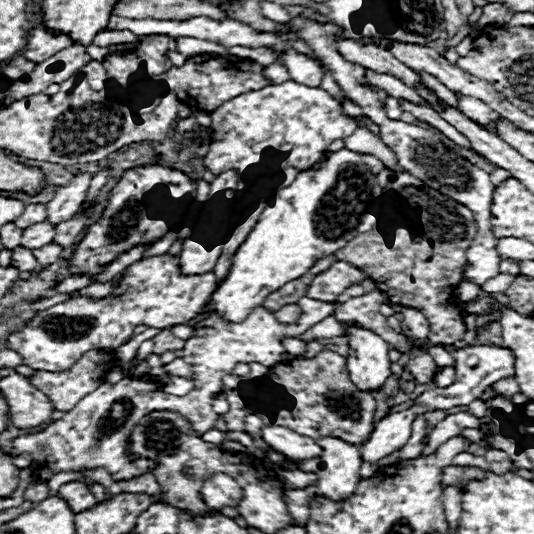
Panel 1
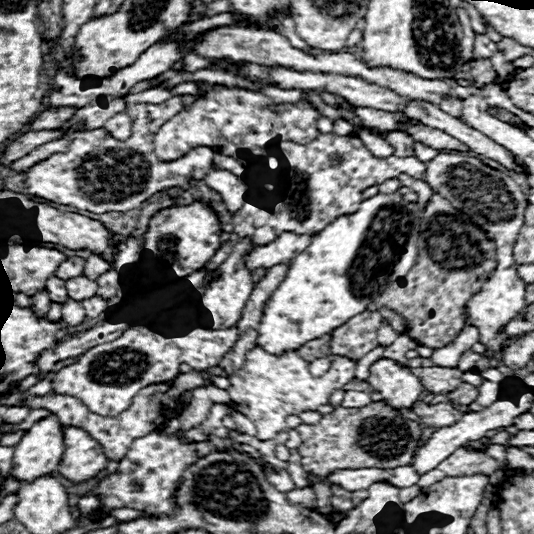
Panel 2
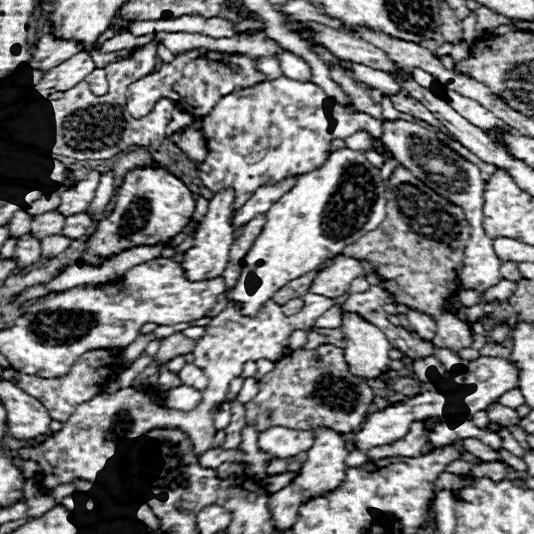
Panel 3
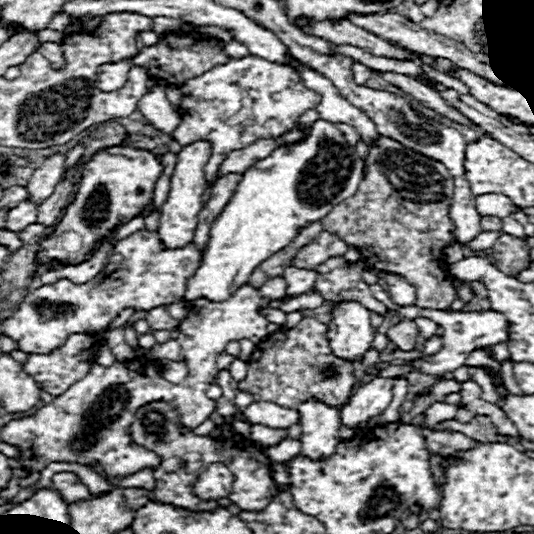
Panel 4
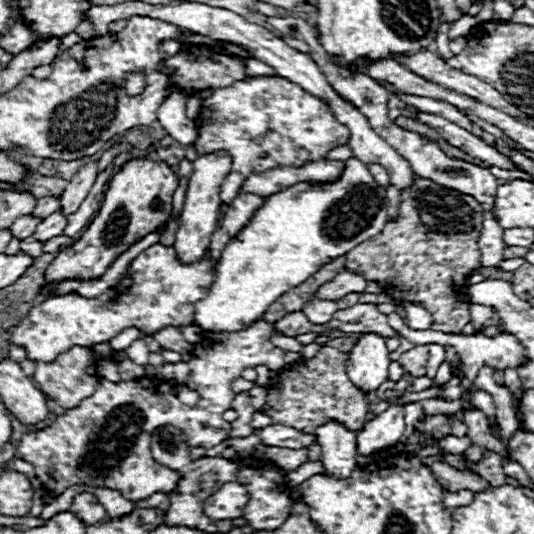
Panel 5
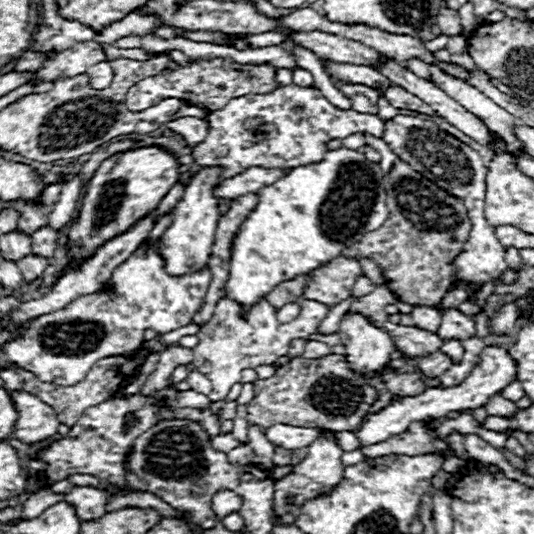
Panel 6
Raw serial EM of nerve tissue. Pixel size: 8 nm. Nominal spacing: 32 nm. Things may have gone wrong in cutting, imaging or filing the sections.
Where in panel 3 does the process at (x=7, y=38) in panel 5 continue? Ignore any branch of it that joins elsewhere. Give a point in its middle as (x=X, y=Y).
(x=49, y=54)

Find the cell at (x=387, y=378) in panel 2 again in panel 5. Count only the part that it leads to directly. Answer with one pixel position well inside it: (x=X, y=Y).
(x=368, y=365)

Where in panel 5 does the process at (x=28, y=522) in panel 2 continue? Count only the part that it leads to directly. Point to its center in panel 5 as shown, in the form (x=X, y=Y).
(x=15, y=494)

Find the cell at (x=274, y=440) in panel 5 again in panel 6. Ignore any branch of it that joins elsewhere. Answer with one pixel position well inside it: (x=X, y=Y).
(x=291, y=438)

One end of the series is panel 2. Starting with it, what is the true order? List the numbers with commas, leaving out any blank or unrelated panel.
2, 6, 3, 1, 4, 5

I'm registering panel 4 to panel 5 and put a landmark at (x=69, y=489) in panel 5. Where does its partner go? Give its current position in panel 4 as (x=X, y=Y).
(x=48, y=470)

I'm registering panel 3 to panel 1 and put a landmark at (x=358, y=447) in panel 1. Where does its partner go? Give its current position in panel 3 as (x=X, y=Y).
(x=349, y=435)

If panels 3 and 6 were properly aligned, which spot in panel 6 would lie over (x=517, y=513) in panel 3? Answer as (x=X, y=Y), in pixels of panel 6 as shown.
(x=515, y=513)

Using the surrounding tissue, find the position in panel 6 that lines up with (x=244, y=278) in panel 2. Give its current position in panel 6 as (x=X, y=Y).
(x=210, y=209)

